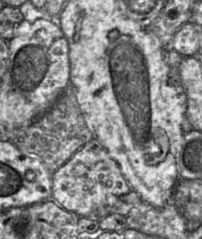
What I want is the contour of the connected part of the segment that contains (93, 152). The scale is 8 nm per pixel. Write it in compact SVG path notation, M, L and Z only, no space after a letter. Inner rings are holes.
M93 138L53 173L51 200L79 217L95 218L98 208L113 205L120 196L131 190L118 163L105 147Z

